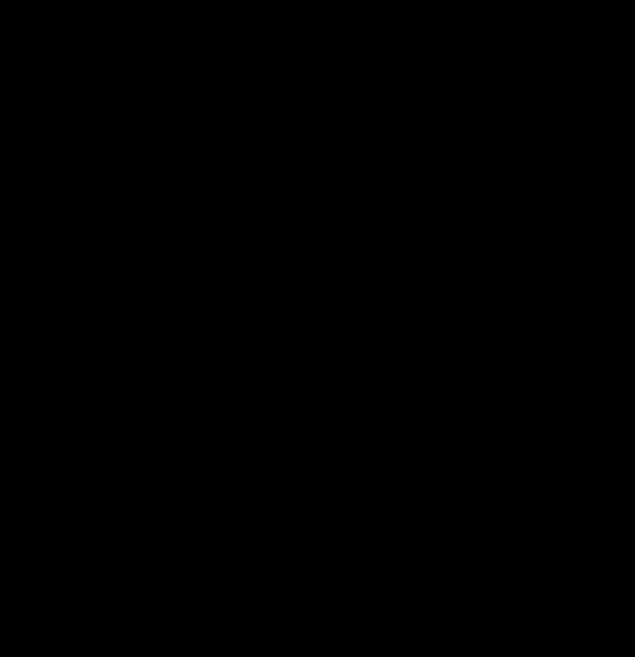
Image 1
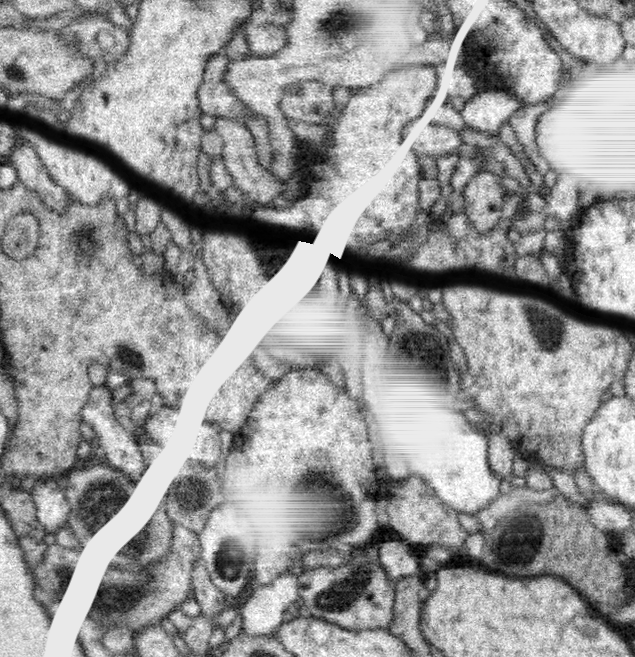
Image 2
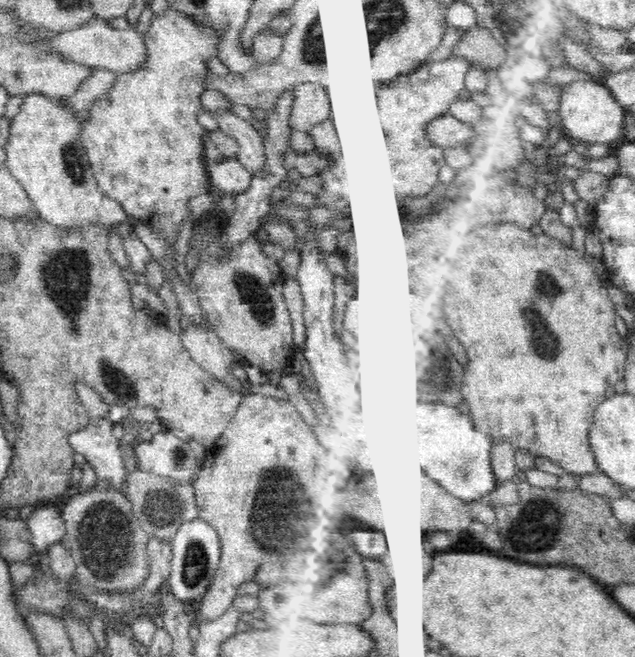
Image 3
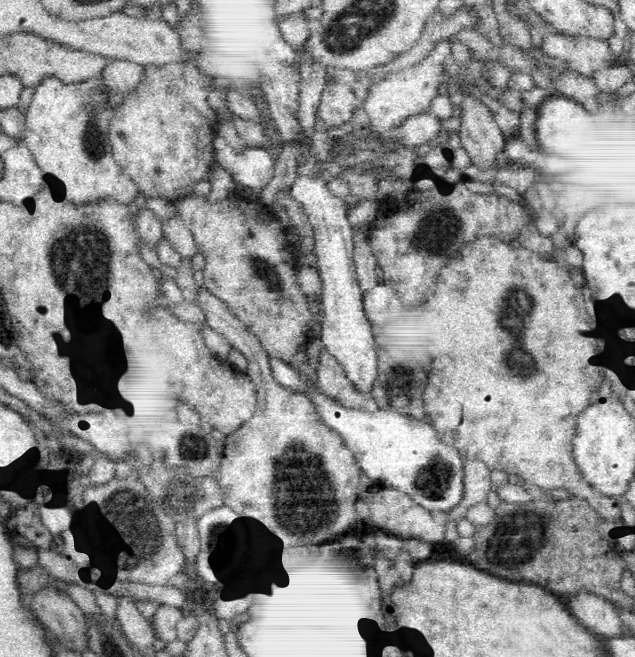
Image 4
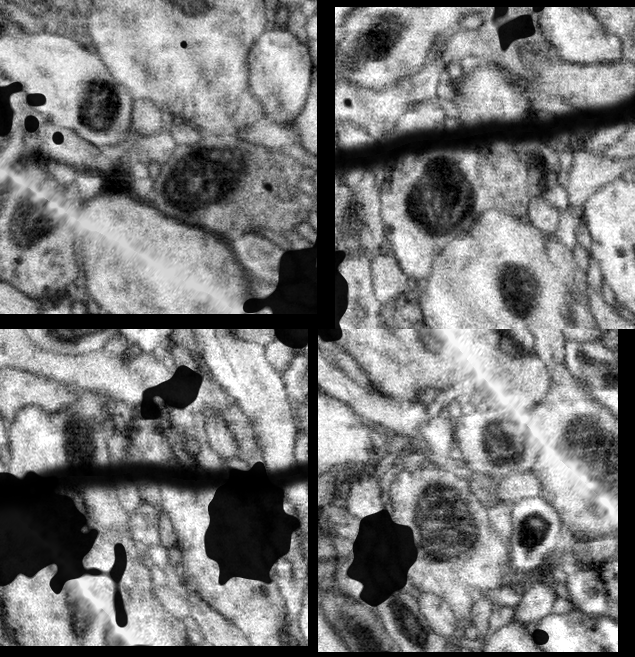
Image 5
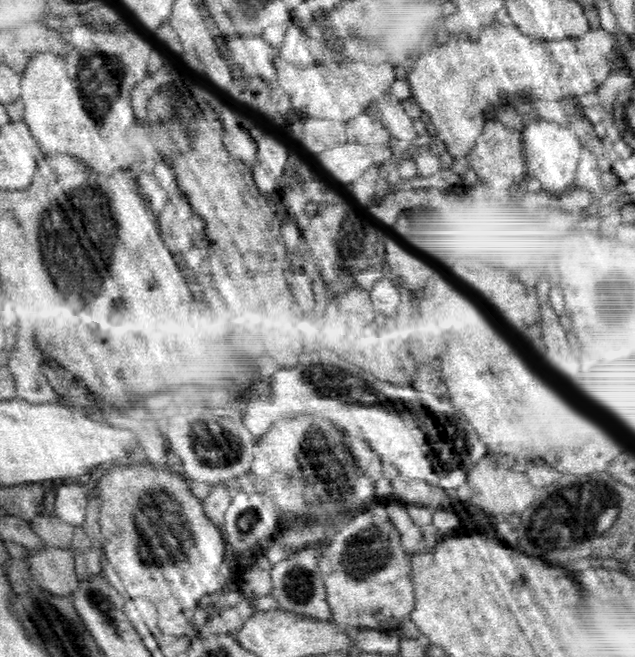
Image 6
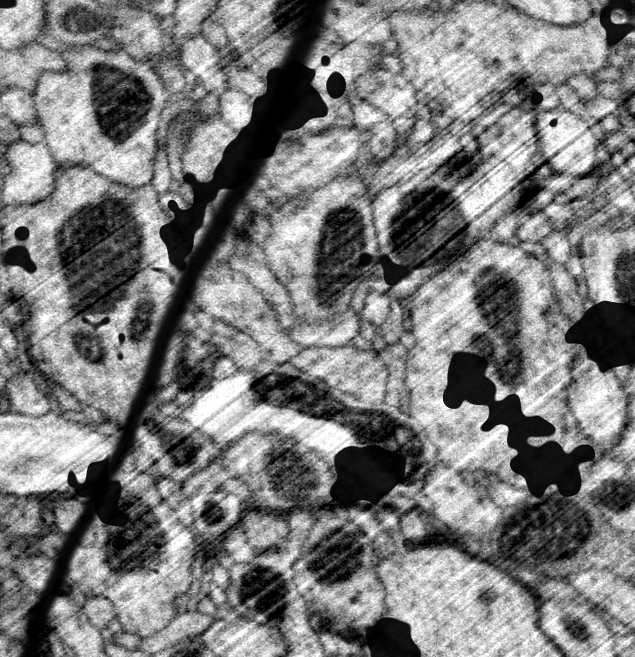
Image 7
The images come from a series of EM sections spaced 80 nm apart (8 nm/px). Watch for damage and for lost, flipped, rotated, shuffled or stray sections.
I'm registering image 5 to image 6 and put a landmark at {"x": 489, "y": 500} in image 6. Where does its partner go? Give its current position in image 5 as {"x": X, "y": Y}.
{"x": 134, "y": 156}

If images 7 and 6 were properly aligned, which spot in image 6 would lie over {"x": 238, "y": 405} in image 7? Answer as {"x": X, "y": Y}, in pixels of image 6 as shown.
{"x": 280, "y": 402}

